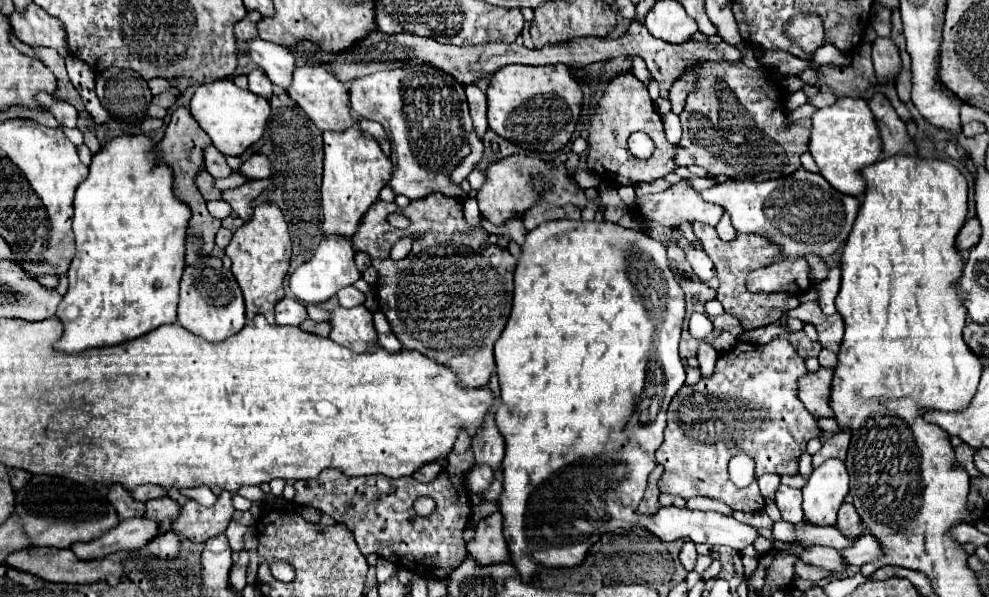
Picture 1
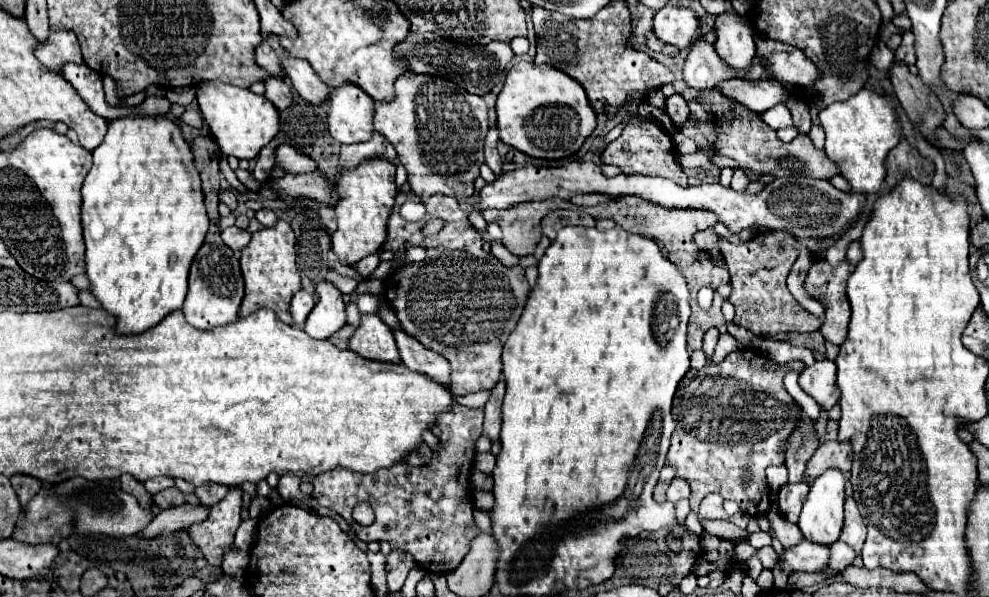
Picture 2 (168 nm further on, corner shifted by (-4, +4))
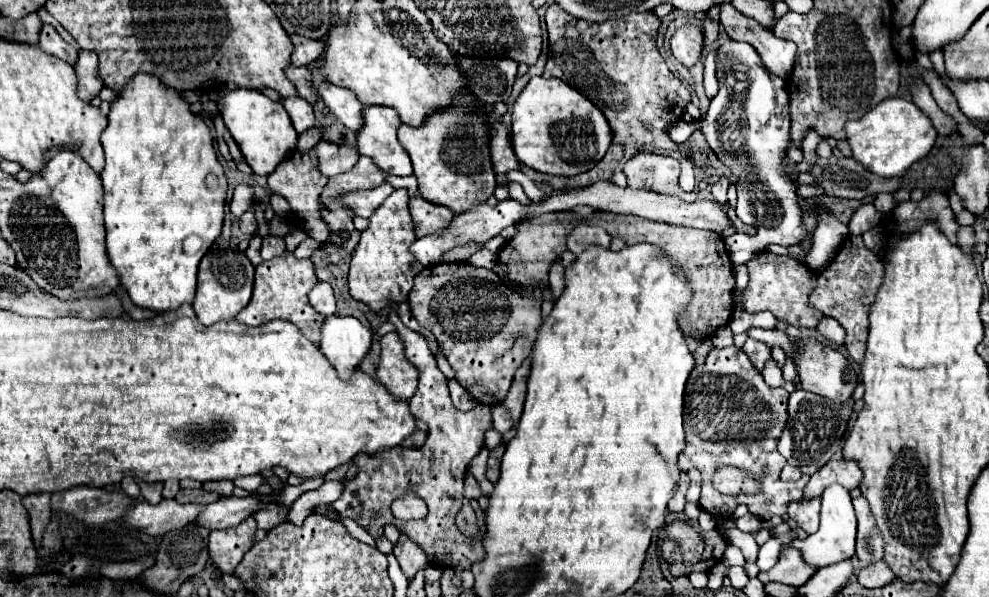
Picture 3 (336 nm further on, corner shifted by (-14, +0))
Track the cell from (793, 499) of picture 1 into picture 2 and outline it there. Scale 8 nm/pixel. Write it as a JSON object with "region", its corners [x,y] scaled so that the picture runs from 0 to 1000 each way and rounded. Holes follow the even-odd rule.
{"region":[[[806,809],[806,812],[792,812],[788,822],[788,859],[792,869],[796,869],[798,876],[806,876],[810,849],[816,836],[818,826],[818,812],[816,809]]]}

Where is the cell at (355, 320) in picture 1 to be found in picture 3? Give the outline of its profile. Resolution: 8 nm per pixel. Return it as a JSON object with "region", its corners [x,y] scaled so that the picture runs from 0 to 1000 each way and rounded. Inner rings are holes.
{"region":[[[399,554],[385,564],[385,598],[381,611],[381,635],[401,665],[416,668],[422,648],[424,621],[412,608],[407,595],[407,575]]]}

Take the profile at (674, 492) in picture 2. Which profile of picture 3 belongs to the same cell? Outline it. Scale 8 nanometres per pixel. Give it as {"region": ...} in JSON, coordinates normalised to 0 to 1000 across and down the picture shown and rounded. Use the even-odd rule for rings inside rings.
{"region":[[[699,786],[695,792],[697,792],[697,802],[699,802],[699,812],[695,819],[695,839],[703,839],[705,843],[709,826],[709,796],[707,796],[705,786]]]}

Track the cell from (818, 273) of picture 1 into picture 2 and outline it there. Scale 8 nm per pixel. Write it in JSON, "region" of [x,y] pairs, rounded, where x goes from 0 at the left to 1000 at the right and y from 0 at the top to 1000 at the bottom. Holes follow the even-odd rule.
{"region":[[[790,387],[771,390],[751,410],[741,410],[735,400],[727,404],[733,444],[739,461],[739,497],[737,504],[743,514],[743,544],[751,544],[763,561],[786,561],[796,554],[828,554],[834,531],[824,531],[814,521],[806,501],[796,484],[796,461],[806,434],[806,420],[802,414],[804,397],[798,397]]]}

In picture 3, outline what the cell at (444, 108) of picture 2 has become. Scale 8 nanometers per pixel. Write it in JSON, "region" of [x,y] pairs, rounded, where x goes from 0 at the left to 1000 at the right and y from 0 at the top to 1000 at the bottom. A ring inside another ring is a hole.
{"region":[[[464,156],[450,183],[440,183],[430,193],[424,213],[403,209],[401,233],[414,256],[420,296],[424,303],[424,327],[436,340],[452,343],[460,357],[468,357],[478,343],[498,327],[503,296],[496,273],[496,189],[503,199],[511,193],[511,173],[488,176],[474,156]]]}

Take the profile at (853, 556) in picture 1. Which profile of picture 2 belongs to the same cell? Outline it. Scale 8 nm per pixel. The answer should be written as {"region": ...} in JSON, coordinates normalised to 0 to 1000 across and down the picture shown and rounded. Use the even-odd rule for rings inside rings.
{"region":[[[846,906],[846,910],[842,910],[840,920],[838,920],[838,943],[834,946],[832,960],[834,960],[836,966],[842,966],[842,963],[846,963],[848,956],[852,956],[854,950],[858,950],[858,946],[862,943],[862,936],[865,936],[865,923],[862,923],[858,913]]]}

